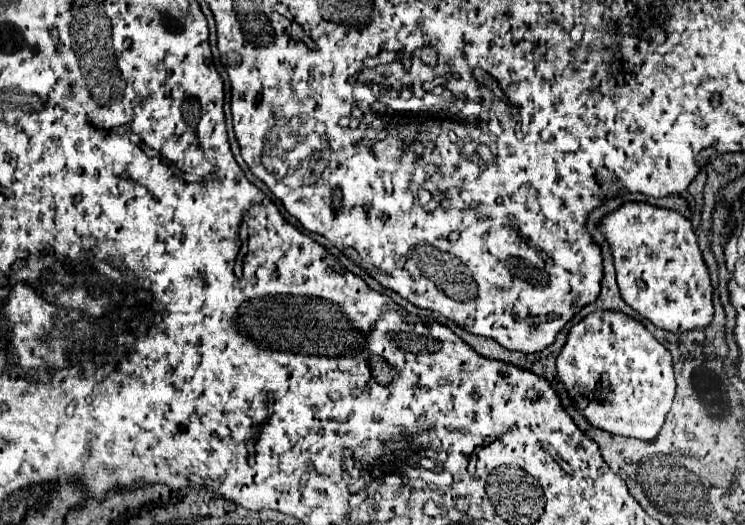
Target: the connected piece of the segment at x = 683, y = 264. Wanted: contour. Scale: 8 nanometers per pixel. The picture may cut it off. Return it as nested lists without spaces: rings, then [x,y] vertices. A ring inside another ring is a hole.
[[[625,202],[617,210],[609,212],[597,224],[601,234],[605,236],[611,254],[613,254],[616,281],[621,290],[621,298],[643,318],[653,322],[657,328],[685,332],[693,328],[703,328],[713,318],[711,304],[711,282],[705,262],[701,258],[701,250],[697,246],[697,236],[691,228],[691,222],[683,218],[675,210],[657,208],[647,202]]]

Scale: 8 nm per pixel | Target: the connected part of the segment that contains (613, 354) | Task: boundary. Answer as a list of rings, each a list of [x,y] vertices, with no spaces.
[[[615,310],[591,312],[569,330],[567,342],[557,356],[557,376],[565,384],[569,396],[575,398],[575,394],[579,394],[581,390],[589,386],[597,386],[603,374],[607,374],[607,392],[609,392],[607,402],[597,402],[597,398],[593,398],[591,394],[589,396],[591,404],[581,406],[581,414],[585,414],[585,418],[595,428],[615,435],[653,440],[659,434],[675,396],[675,380],[671,374],[671,354],[667,354],[663,344],[659,344],[653,338],[653,334],[631,316],[623,312],[615,312]]]

